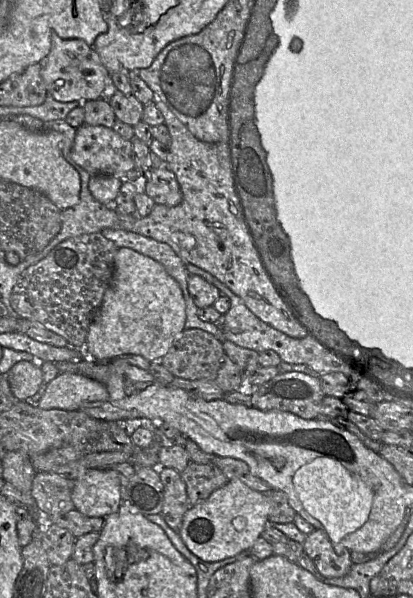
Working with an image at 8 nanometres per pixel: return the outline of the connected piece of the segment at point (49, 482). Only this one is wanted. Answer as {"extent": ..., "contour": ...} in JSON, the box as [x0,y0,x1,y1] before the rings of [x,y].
{"extent":[32,472,75,517],"contour":[[[36,472],[32,496],[45,517],[65,514],[75,509],[72,501],[74,481],[54,472]]]}

